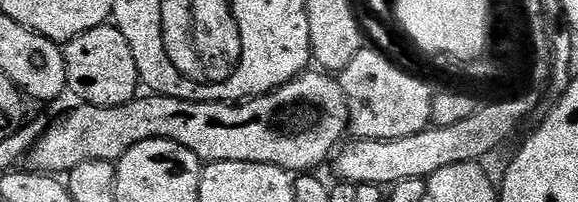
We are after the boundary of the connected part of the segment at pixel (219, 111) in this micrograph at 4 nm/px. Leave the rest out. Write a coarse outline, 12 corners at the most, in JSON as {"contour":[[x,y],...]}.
{"contour":[[309,69],[271,93],[81,103],[27,163],[57,177],[175,141],[206,164],[309,173],[349,130],[340,82]]}

